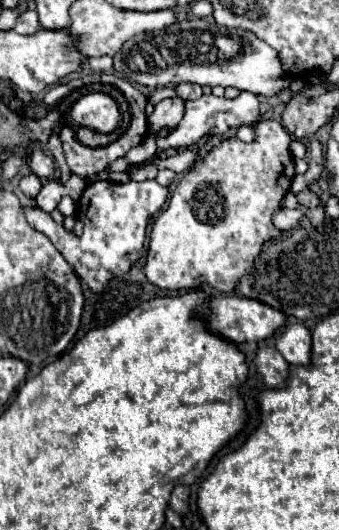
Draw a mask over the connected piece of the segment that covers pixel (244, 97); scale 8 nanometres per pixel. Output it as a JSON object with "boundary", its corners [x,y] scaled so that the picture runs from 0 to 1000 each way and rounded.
{"boundary":[[[714,172],[696,187],[667,187],[667,183],[631,183],[631,179],[596,179],[578,191],[549,191],[549,217],[543,225],[525,232],[525,240],[513,240],[496,255],[490,255],[490,274],[496,277],[555,277],[572,266],[596,262],[596,255],[655,255],[684,240],[702,236],[743,236],[767,225],[767,209],[761,209],[761,183],[749,175]]]}

